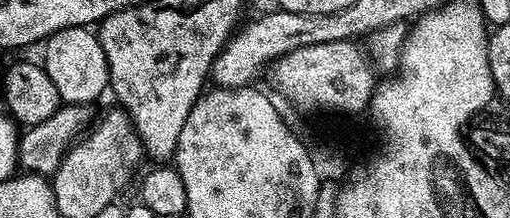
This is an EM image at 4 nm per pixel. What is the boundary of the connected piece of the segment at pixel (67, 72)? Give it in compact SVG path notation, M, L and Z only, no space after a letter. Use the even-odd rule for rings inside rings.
M75 25L63 28L45 42L42 66L52 83L58 89L61 102L72 105L84 105L95 102L104 91L107 92L109 79L108 60L99 36L87 26Z

